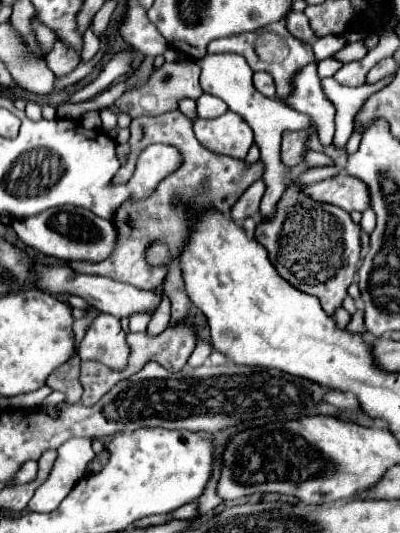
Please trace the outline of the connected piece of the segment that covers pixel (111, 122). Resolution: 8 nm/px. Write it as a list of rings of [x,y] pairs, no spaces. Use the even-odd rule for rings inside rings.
[[[103,109],[100,111],[100,118],[102,129],[109,131],[117,127],[117,115],[109,109]]]

